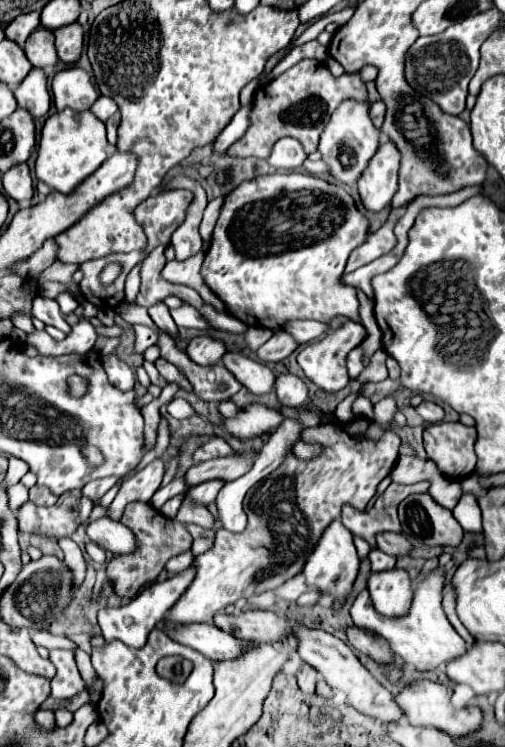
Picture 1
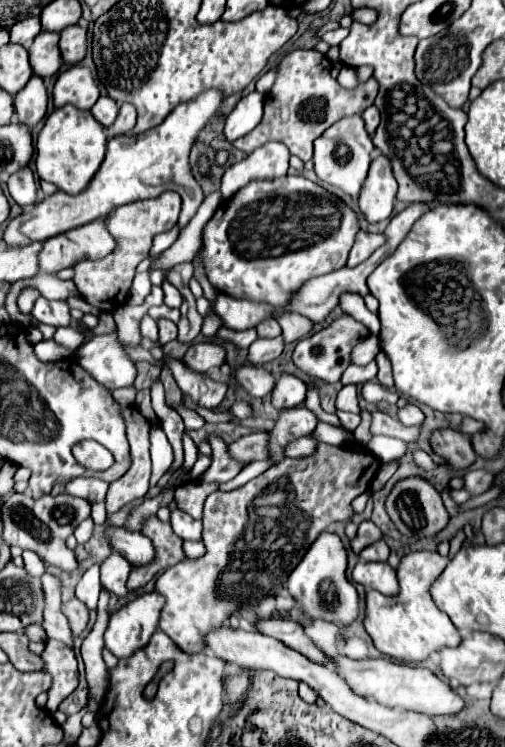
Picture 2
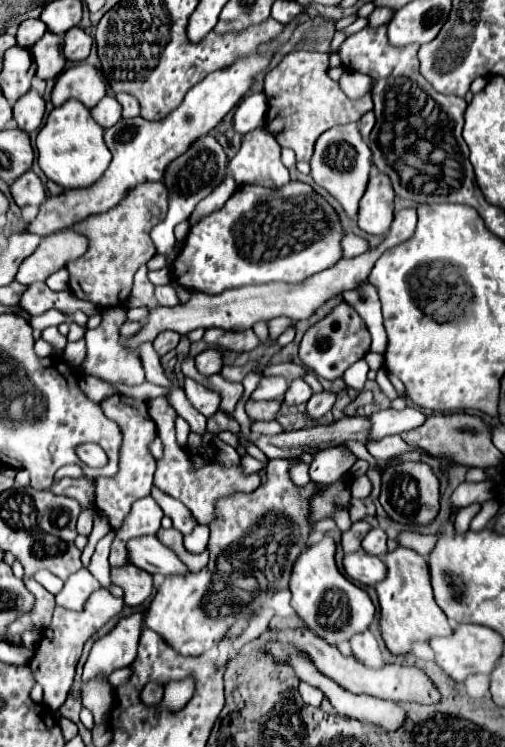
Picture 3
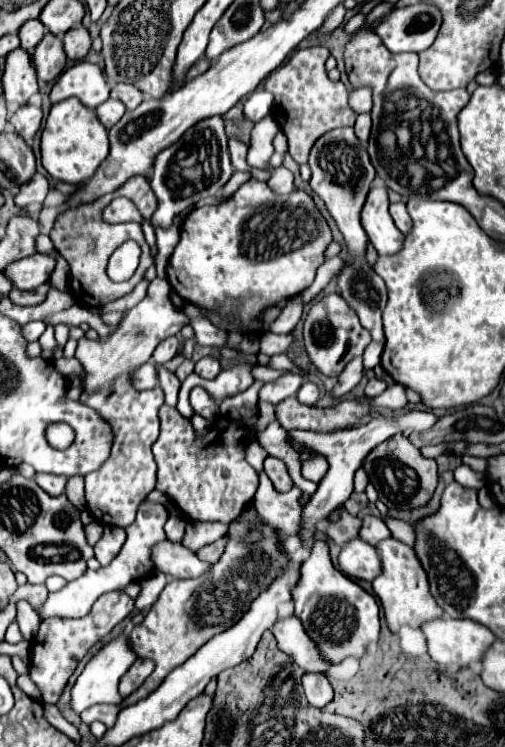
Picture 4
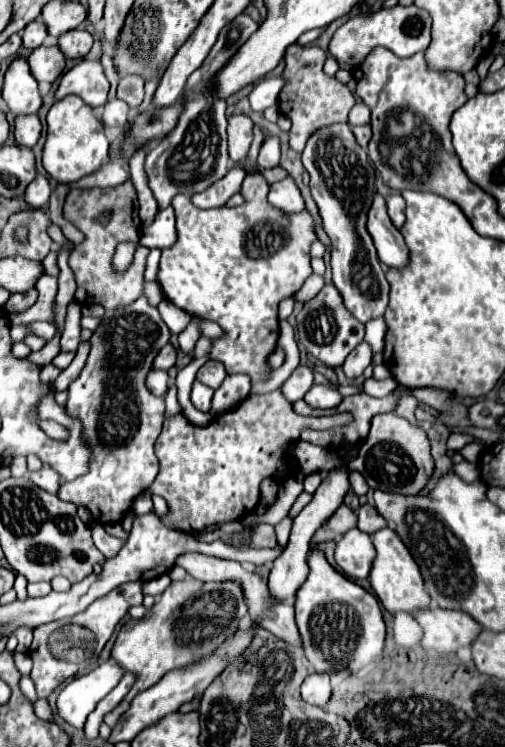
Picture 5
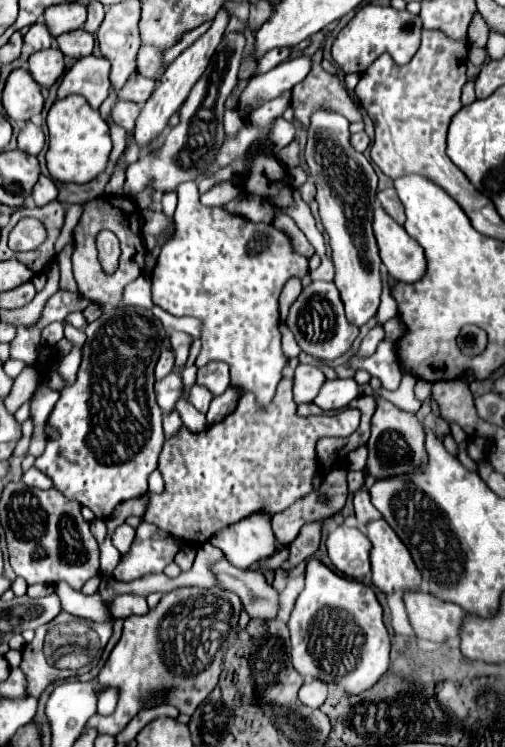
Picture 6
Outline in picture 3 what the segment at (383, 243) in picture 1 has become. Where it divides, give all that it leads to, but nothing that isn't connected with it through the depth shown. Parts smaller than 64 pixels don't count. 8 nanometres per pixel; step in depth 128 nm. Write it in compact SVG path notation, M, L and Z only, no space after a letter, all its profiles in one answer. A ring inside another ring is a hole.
M344 236L342 238L342 252L344 252L344 258L354 258L354 256L360 256L362 252L366 252L368 244L366 240L358 238L358 236Z

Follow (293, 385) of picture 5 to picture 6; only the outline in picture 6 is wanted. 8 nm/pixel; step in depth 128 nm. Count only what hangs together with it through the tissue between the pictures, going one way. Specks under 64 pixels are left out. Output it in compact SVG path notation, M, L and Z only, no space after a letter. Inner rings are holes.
M298 364L296 374L294 374L294 400L296 400L296 404L314 402L314 398L318 396L324 382L326 382L326 376L322 374L320 368Z

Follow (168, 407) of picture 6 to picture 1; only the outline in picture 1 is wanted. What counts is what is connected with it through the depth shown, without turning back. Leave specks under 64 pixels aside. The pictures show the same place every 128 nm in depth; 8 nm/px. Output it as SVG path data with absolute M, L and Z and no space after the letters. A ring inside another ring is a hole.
M116 354L100 356L100 364L102 364L112 386L116 386L118 390L132 390L134 388L136 376L134 376L132 368L120 356L116 356Z

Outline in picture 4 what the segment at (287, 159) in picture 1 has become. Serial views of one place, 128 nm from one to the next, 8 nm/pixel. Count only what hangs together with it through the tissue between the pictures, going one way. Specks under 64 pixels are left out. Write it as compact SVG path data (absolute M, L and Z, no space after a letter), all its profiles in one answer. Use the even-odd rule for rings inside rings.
M266 116L264 120L256 122L256 126L252 130L250 150L248 150L248 166L260 168L260 170L270 170L270 168L266 168L266 162L274 152L272 140L278 132L280 132L280 126L272 116ZM272 168L270 170L272 178L268 180L268 186L272 188L272 192L276 194L290 194L294 190L294 176L290 170L286 168Z

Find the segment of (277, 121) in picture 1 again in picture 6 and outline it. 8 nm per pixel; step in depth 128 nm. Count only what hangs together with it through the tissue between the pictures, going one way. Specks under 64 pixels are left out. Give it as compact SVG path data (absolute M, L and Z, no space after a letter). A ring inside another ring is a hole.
M322 46L312 56L314 66L312 72L292 88L292 106L294 106L294 118L302 122L302 126L310 124L310 114L324 106L324 108L336 108L336 112L346 110L346 118L350 122L362 122L360 110L352 104L346 90L342 88L340 80L334 74L328 74L322 70L320 60L323 59Z

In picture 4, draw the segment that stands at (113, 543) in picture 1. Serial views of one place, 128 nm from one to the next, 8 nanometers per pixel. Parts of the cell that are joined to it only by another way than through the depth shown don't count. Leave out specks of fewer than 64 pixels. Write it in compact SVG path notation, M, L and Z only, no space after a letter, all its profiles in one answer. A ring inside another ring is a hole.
M166 540L156 546L156 570L176 576L176 578L198 578L212 568L210 562L204 562L196 556L194 550L184 544L174 544Z

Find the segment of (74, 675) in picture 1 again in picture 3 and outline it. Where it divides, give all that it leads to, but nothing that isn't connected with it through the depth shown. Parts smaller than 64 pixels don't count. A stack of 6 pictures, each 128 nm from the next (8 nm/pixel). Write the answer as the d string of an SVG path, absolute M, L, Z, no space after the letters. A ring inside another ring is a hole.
M106 588L100 592L94 592L88 598L88 604L84 606L84 612L68 612L64 608L56 608L50 626L46 626L42 630L42 640L34 652L34 658L30 660L30 668L34 674L34 680L44 688L44 704L52 710L58 710L66 696L68 690L72 686L74 680L74 672L76 672L76 664L78 658L82 654L82 648L86 644L86 640L96 634L106 622L110 622L114 616L118 616L124 608L124 600L112 596Z

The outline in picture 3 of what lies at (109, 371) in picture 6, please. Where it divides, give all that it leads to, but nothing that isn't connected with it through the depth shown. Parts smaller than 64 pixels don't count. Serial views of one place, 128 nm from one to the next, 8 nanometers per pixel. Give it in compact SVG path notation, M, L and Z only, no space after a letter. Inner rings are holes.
M402 208L394 214L390 236L386 240L382 240L382 244L376 250L370 250L368 254L362 254L360 258L358 256L350 258L350 260L342 258L332 268L310 276L302 284L270 282L270 284L264 284L264 286L244 286L244 288L236 288L236 290L226 290L226 292L216 294L216 296L192 294L186 304L178 304L178 306L172 306L172 308L162 306L162 304L154 304L148 312L148 318L142 322L140 332L126 338L124 346L132 352L138 352L138 348L144 342L154 342L154 338L164 330L172 330L172 332L178 332L178 334L188 334L196 328L222 328L222 330L232 330L232 332L244 332L248 328L252 328L252 324L256 324L258 320L272 320L276 316L288 316L292 320L308 318L328 298L344 292L346 288L356 288L356 284L360 284L360 280L366 280L368 272L372 270L372 264L376 262L376 258L380 258L380 254L384 250L388 250L392 246L398 246L404 240L408 240L414 234L414 230L416 230L416 210L414 208ZM84 338L78 340L78 342L68 342L68 346L64 348L62 356L72 366L80 366L84 362L84 358L86 358L86 342L84 342ZM114 394L106 400L100 402L104 414L114 420L120 430L122 430L122 448L120 448L120 470L116 476L112 478L96 478L96 508L108 516L110 520L110 526L114 530L118 530L124 522L124 518L128 516L130 512L130 506L144 498L144 496L150 496L150 490L152 490L152 476L154 476L154 470L156 470L156 462L150 454L150 444L156 440L158 432L156 432L156 424L154 420L150 418L148 414L148 408L146 404L130 404L134 400L130 400L128 396L122 396L122 394Z

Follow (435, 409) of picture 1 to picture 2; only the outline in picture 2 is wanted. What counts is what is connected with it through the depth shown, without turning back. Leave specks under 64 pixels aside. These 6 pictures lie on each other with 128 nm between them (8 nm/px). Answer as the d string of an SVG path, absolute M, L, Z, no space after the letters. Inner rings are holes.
M406 404L402 410L398 410L398 422L402 422L404 426L416 426L424 422L424 414L418 406Z

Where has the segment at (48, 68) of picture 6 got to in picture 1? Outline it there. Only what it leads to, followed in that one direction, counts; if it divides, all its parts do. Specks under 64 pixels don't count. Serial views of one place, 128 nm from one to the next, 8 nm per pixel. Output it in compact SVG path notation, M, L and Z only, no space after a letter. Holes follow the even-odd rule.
M36 30L24 44L26 58L34 68L46 68L46 66L56 66L58 54L54 46L54 34L50 30Z

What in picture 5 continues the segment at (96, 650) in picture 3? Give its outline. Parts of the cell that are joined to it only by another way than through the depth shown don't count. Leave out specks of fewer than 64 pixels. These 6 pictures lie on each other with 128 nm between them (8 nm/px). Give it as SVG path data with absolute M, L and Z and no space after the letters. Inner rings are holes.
M108 660L96 670L72 680L58 694L58 716L70 726L82 730L88 714L120 682L122 674L124 672L120 672L120 668L116 668L116 664Z

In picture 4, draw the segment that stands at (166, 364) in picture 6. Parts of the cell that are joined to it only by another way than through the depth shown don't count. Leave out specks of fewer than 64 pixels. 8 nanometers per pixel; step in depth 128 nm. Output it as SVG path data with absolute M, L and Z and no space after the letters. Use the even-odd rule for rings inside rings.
M172 336L172 338L158 344L156 352L152 354L152 362L156 366L164 366L168 360L172 360L176 356L176 352L178 352L178 338Z

